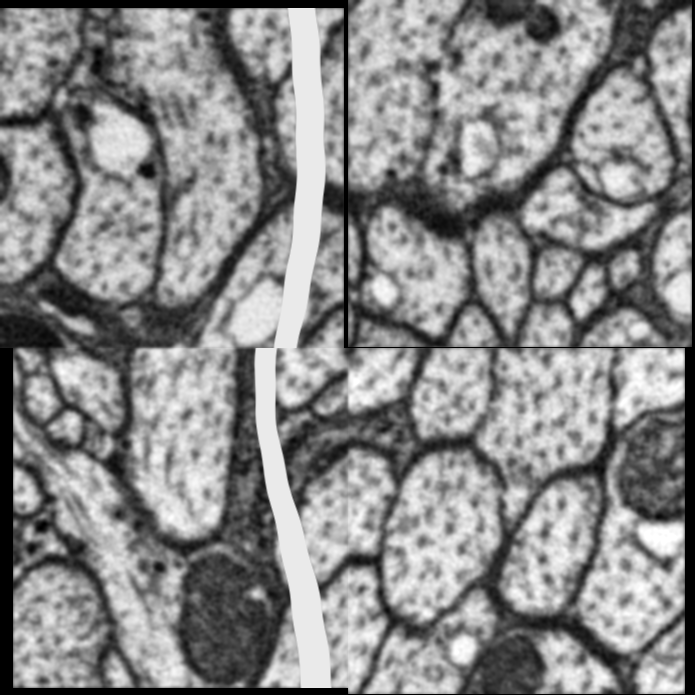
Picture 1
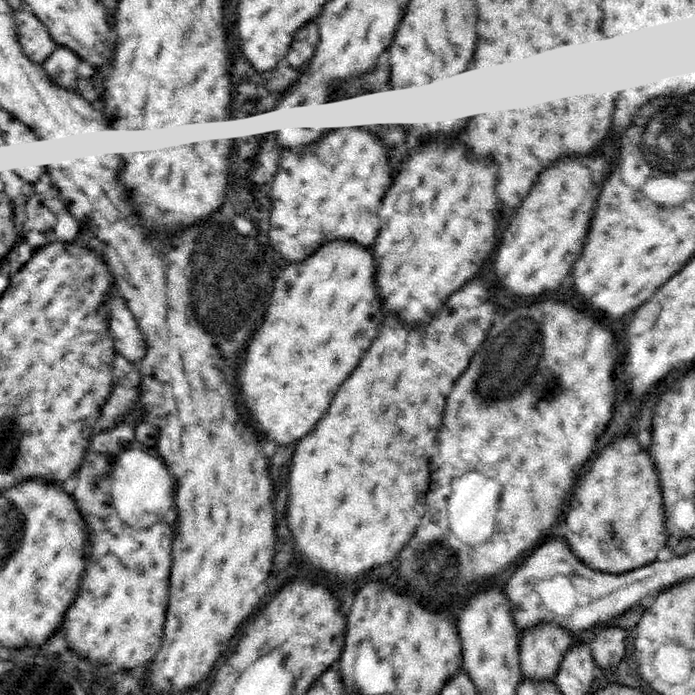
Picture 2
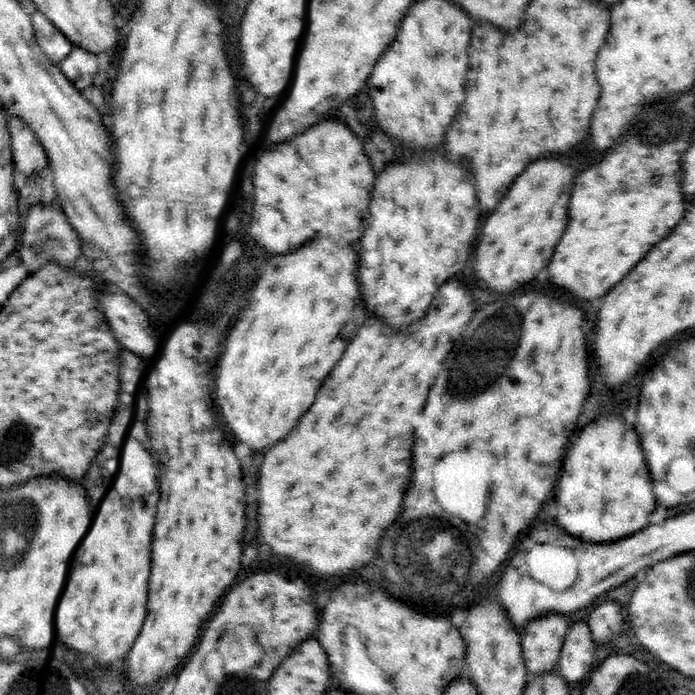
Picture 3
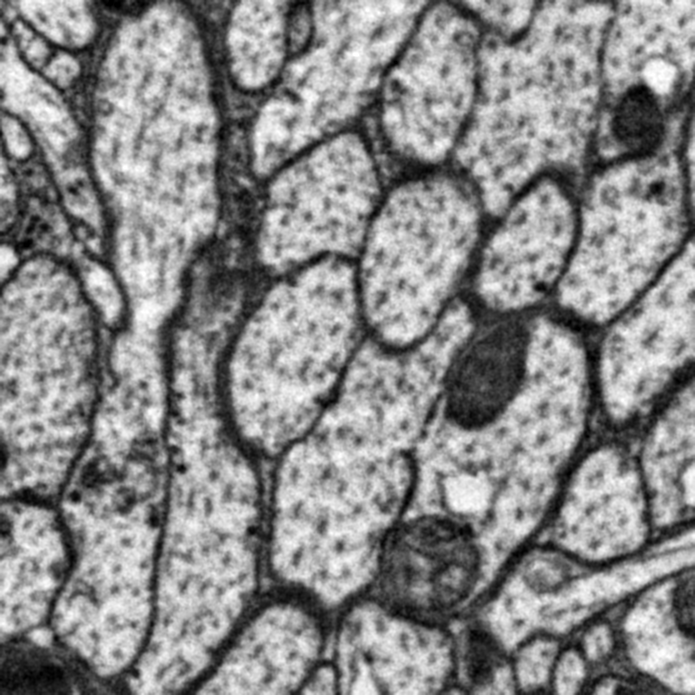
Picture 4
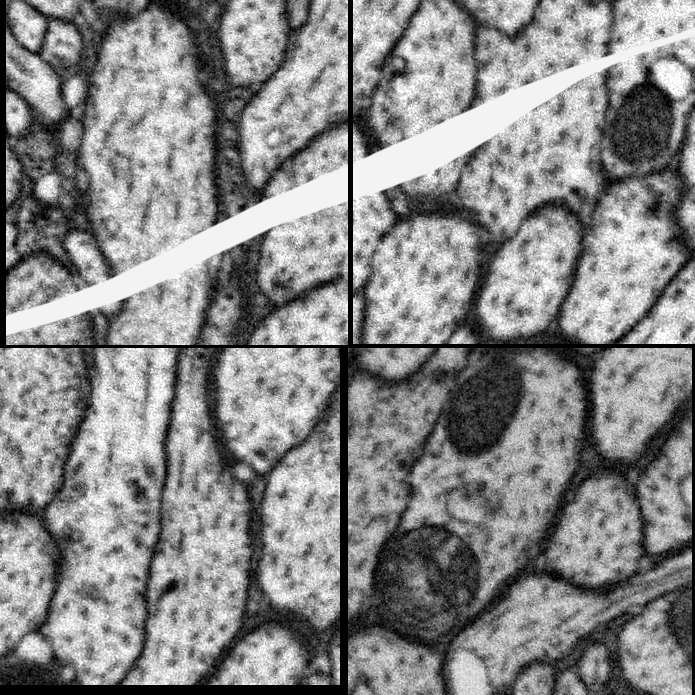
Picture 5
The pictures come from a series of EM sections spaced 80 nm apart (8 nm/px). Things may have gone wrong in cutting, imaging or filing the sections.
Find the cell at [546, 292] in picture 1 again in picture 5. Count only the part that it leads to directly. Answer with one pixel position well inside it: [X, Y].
[533, 691]

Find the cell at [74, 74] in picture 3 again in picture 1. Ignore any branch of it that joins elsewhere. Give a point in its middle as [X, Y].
[67, 428]

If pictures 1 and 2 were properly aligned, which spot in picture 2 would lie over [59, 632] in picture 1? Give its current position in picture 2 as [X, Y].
[74, 303]

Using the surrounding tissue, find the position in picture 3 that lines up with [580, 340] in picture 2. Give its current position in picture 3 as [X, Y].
[562, 312]

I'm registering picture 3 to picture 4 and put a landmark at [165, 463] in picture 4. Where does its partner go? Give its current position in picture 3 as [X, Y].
[154, 459]

